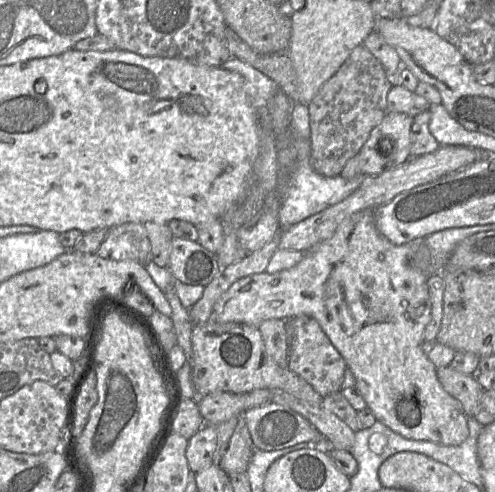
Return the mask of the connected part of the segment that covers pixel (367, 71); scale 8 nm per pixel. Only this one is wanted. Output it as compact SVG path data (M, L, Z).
M363 44L354 48L347 59L343 62L340 68L336 71L336 73L330 77L318 90L315 97L308 104L309 111L309 121L310 121L310 146L311 146L311 165L312 168L320 175L324 177L335 177L341 175L346 163L349 159L359 154L361 148L369 137L371 130L378 125L386 113L387 110L387 94L389 90L392 88L391 76L386 74L386 71L382 64L375 58L369 50L367 50Z

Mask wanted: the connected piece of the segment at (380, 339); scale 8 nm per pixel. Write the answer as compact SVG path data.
M374 209L363 210L346 218L330 239L321 242L308 251L302 251L306 252L306 254L294 267L274 274L268 274L266 272L253 274L234 282L215 303L209 321L221 323L233 322L258 328L263 321L269 319L289 320L297 315L312 317L319 323L333 346L345 360L347 367L354 374L356 380L355 387L364 398L367 407L372 411L378 422L381 422L395 433L407 439L430 441L446 446L460 445L469 435L468 416L463 410L462 404L444 390L437 377L437 368L429 360L424 351L424 331L431 319L432 305L427 284L431 275L429 269L425 271L413 264L413 254L418 251L419 246L427 247L425 239L415 239L403 245L393 244L378 231Z

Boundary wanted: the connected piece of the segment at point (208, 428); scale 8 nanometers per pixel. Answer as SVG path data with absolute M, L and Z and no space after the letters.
M205 424L190 438L186 448L189 469L197 474L212 464L217 445L216 426Z

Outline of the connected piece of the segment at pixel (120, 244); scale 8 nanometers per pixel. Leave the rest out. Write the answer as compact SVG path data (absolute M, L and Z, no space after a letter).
M126 222L109 228L95 252L113 260L133 260L145 266L152 262L151 244L144 224Z

